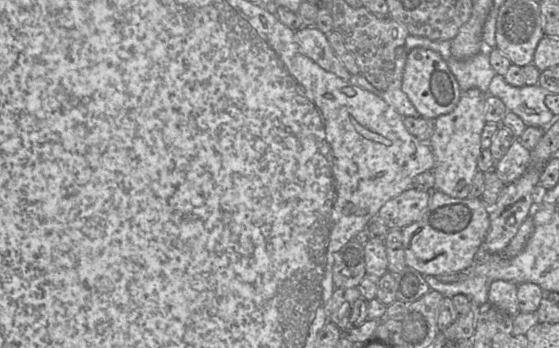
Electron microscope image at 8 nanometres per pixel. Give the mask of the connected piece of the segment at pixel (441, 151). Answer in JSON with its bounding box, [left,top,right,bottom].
[428,88,486,199]

